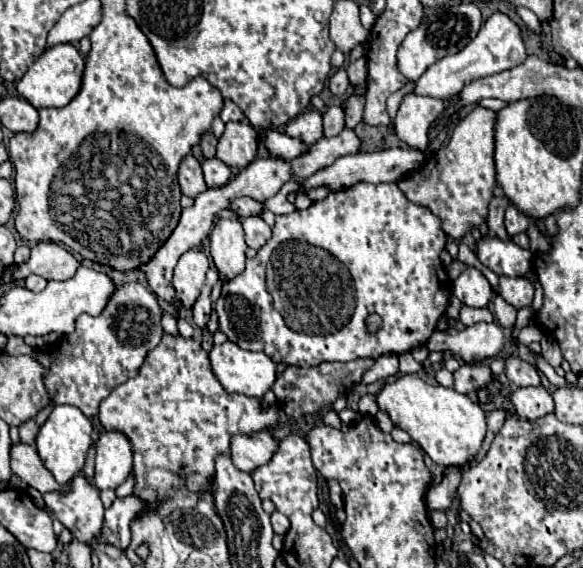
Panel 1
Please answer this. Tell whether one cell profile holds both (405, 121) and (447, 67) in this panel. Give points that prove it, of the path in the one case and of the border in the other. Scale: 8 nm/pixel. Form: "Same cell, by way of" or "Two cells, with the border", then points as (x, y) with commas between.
Two cells, with the border (411, 93), (422, 96), (429, 96), (430, 98), (437, 98), (438, 100), (443, 100), (448, 103)

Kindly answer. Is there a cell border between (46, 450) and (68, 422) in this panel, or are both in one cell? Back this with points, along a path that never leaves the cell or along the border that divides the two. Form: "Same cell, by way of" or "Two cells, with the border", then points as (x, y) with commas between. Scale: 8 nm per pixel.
Same cell, by way of (54, 446)

